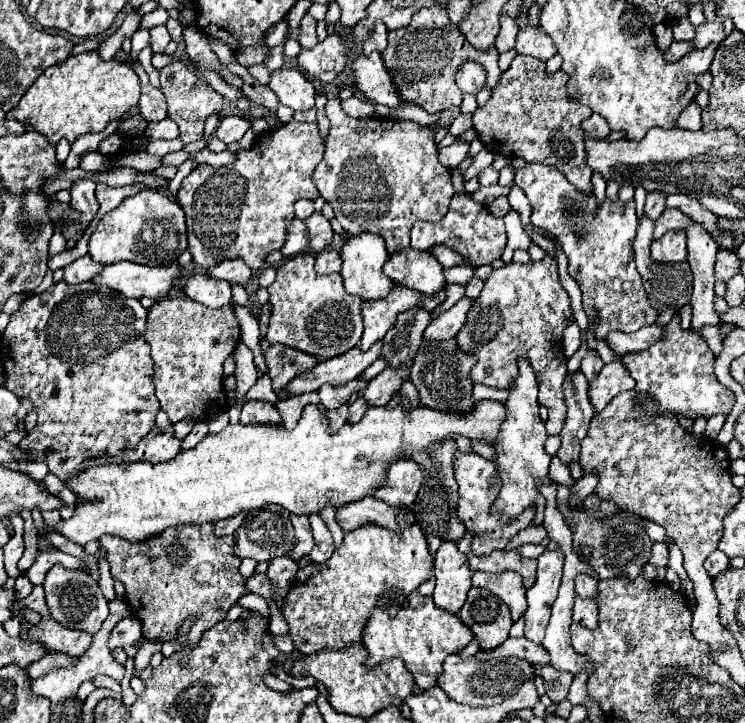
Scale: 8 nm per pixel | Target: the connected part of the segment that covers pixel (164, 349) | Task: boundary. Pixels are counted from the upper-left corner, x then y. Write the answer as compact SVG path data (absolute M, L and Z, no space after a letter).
M181 296L159 298L147 314L147 334L145 342L151 346L151 358L155 364L155 394L159 398L161 408L165 410L171 424L183 418L207 420L209 416L227 410L227 398L223 390L223 362L240 341L240 327L231 304L223 308L207 308L199 302Z

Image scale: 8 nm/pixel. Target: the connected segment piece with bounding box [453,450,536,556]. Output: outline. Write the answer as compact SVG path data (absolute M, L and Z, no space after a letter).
M455 452L453 456L453 466L455 466L455 480L459 484L459 508L457 508L457 514L459 518L465 522L467 530L473 534L473 554L477 556L487 556L491 554L493 550L503 550L505 544L521 530L525 530L529 524L532 524L536 506L532 506L526 509L517 520L505 520L505 516L497 516L497 514L491 514L491 502L497 498L499 494L499 480L495 478L497 472L495 472L495 464L491 460L485 460L483 456L479 454L465 454L465 452Z

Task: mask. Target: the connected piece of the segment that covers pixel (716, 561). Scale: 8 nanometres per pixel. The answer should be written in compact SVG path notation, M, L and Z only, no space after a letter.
M715 550L715 554L707 556L707 560L705 560L705 570L709 572L711 578L715 578L715 576L717 576L719 572L723 572L727 566L729 566L729 558L727 558L721 550Z

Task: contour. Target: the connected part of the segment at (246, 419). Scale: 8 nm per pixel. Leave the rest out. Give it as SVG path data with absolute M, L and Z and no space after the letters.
M247 402L241 410L241 424L281 424L277 408L269 402Z

